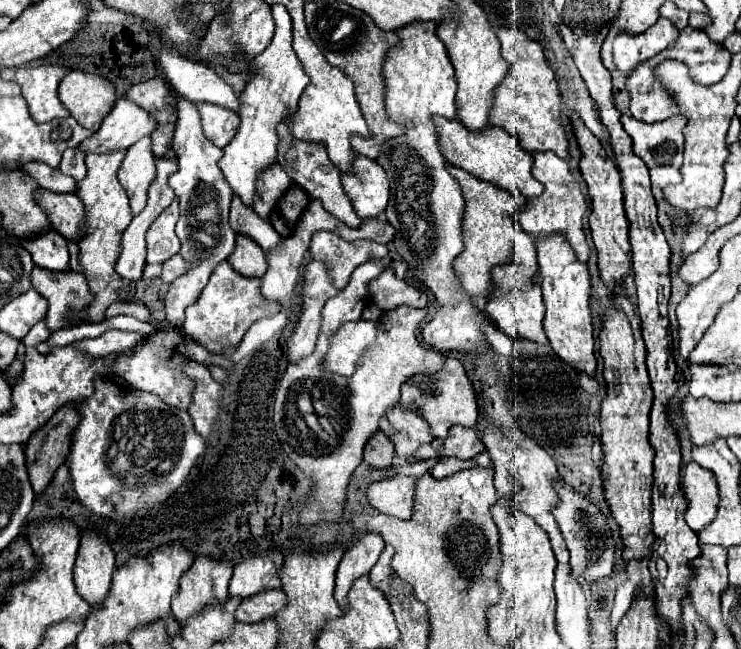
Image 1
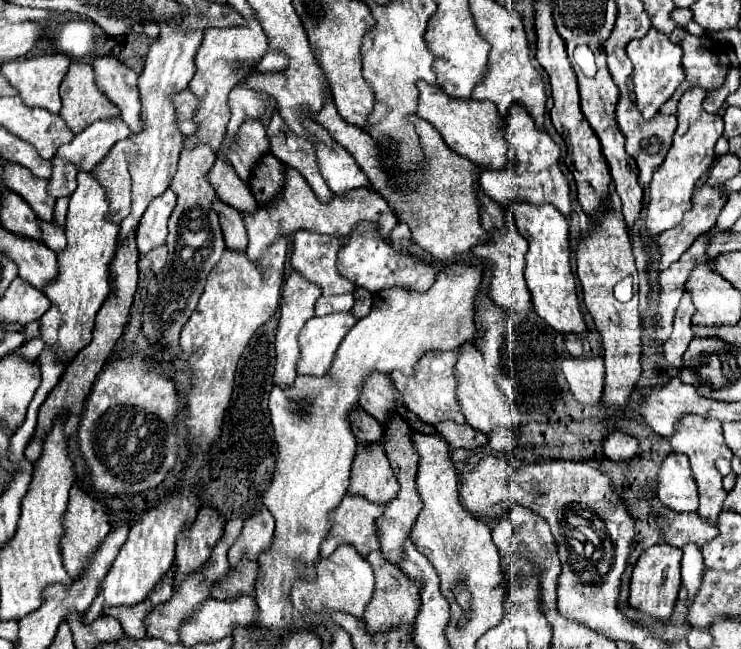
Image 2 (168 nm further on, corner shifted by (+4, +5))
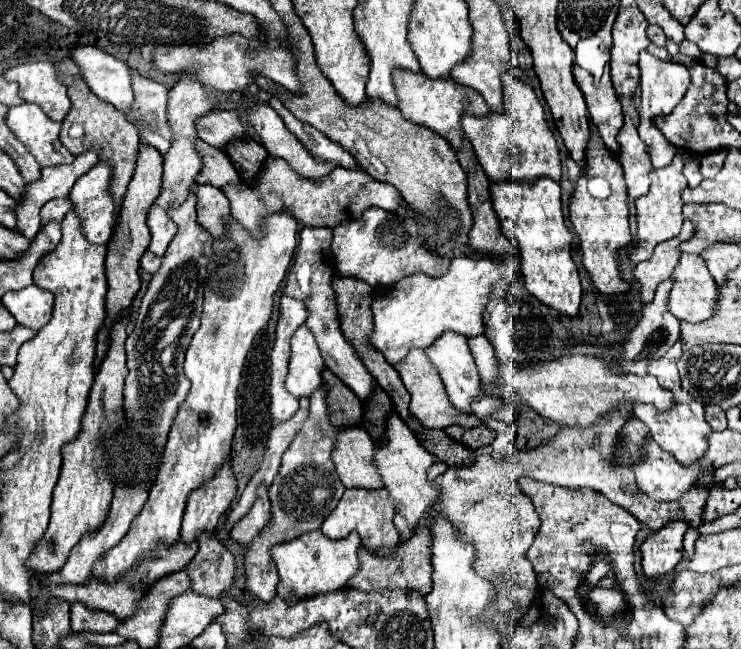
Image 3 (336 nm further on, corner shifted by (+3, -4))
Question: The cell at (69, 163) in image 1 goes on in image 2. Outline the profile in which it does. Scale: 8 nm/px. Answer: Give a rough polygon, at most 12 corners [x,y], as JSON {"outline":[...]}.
{"outline":[[52,158],[48,190],[56,198],[76,190],[78,168],[72,162]]}

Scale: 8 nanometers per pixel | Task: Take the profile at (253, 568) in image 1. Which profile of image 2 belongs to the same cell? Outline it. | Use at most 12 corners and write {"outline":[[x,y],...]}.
{"outline":[[266,508],[244,522],[228,552],[230,566],[258,560],[272,546],[274,518]]}

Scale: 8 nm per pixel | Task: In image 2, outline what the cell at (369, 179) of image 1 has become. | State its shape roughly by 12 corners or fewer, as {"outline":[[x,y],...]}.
{"outline":[[312,122],[320,170],[336,196],[372,188],[350,152]]}

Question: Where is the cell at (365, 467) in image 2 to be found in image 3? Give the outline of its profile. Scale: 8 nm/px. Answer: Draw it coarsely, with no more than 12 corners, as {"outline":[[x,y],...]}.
{"outline":[[363,427],[339,429],[335,469],[345,487],[381,489],[375,443]]}

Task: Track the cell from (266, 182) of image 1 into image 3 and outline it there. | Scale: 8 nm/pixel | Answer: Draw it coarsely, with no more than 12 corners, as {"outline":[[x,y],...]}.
{"outline":[[209,111],[197,135],[223,151],[245,137],[235,111]]}

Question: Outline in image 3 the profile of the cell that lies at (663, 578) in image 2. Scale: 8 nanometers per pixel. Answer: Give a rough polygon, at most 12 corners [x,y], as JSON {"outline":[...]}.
{"outline":[[671,521],[641,545],[645,575],[675,569],[689,523]]}

